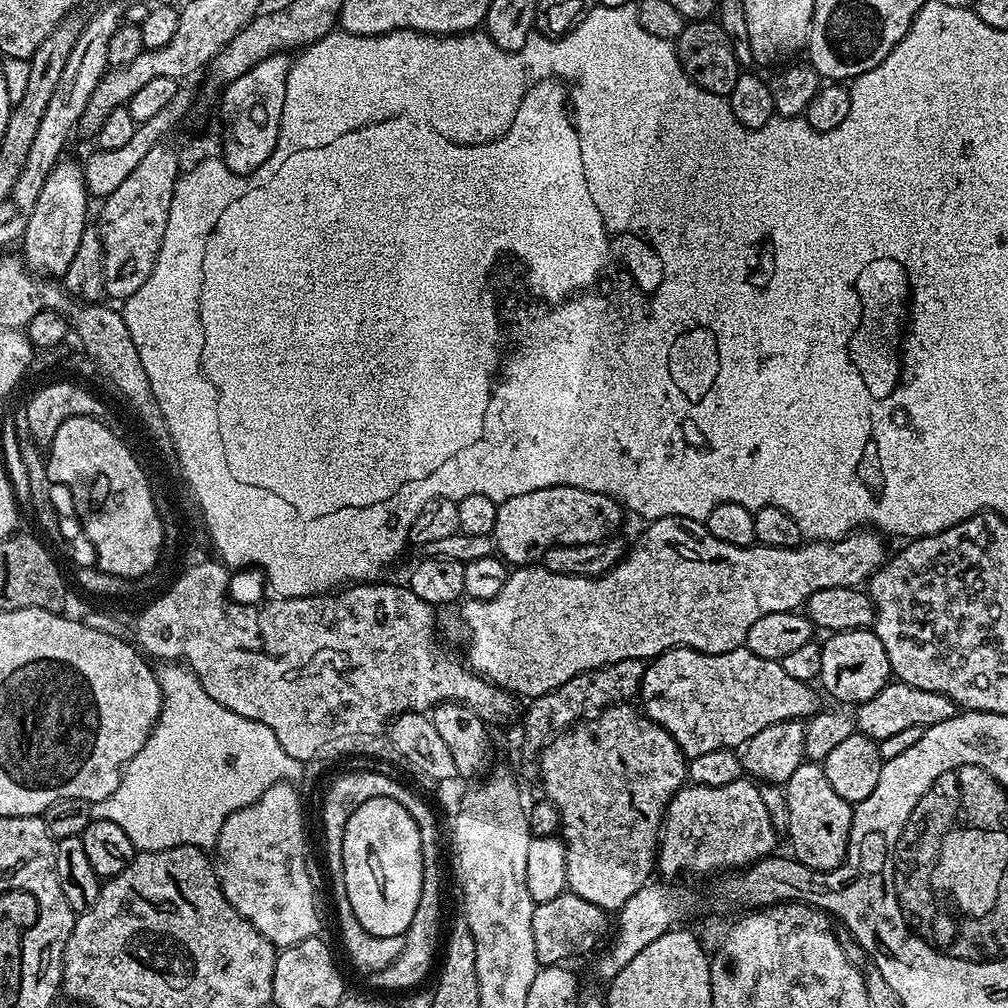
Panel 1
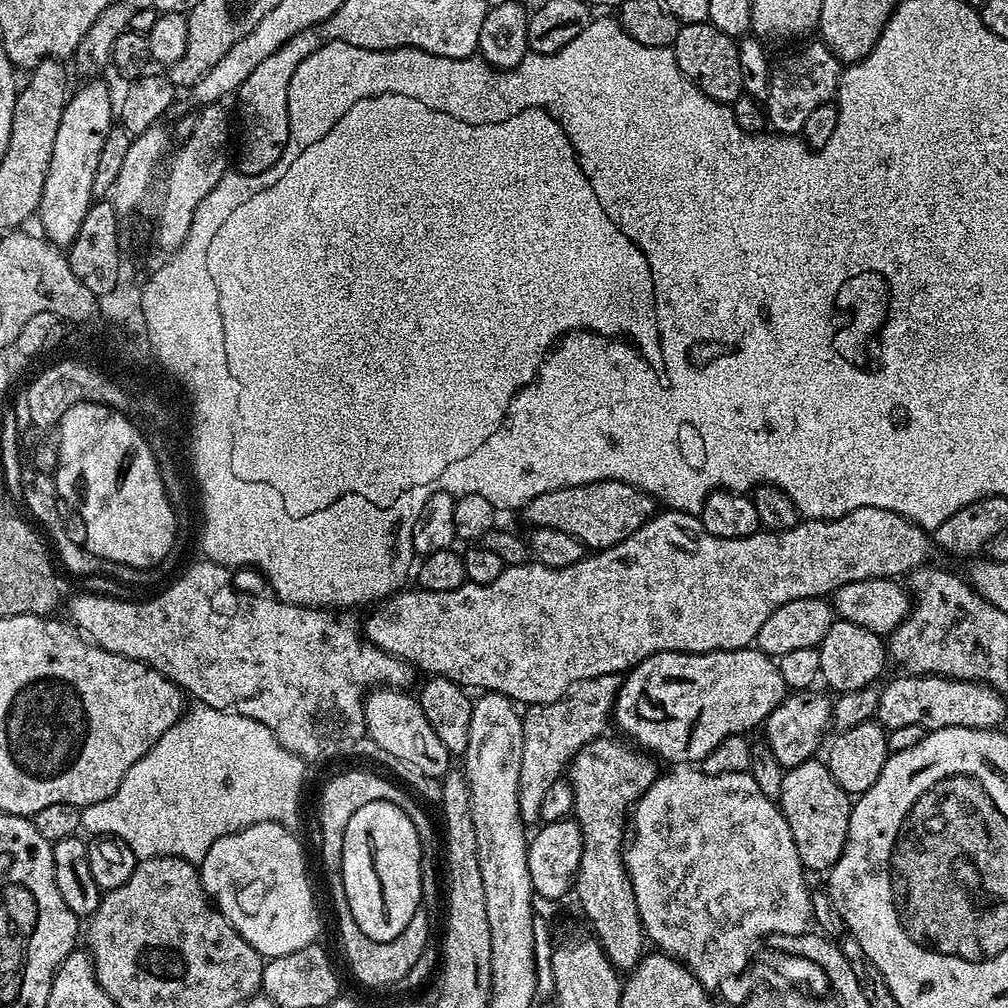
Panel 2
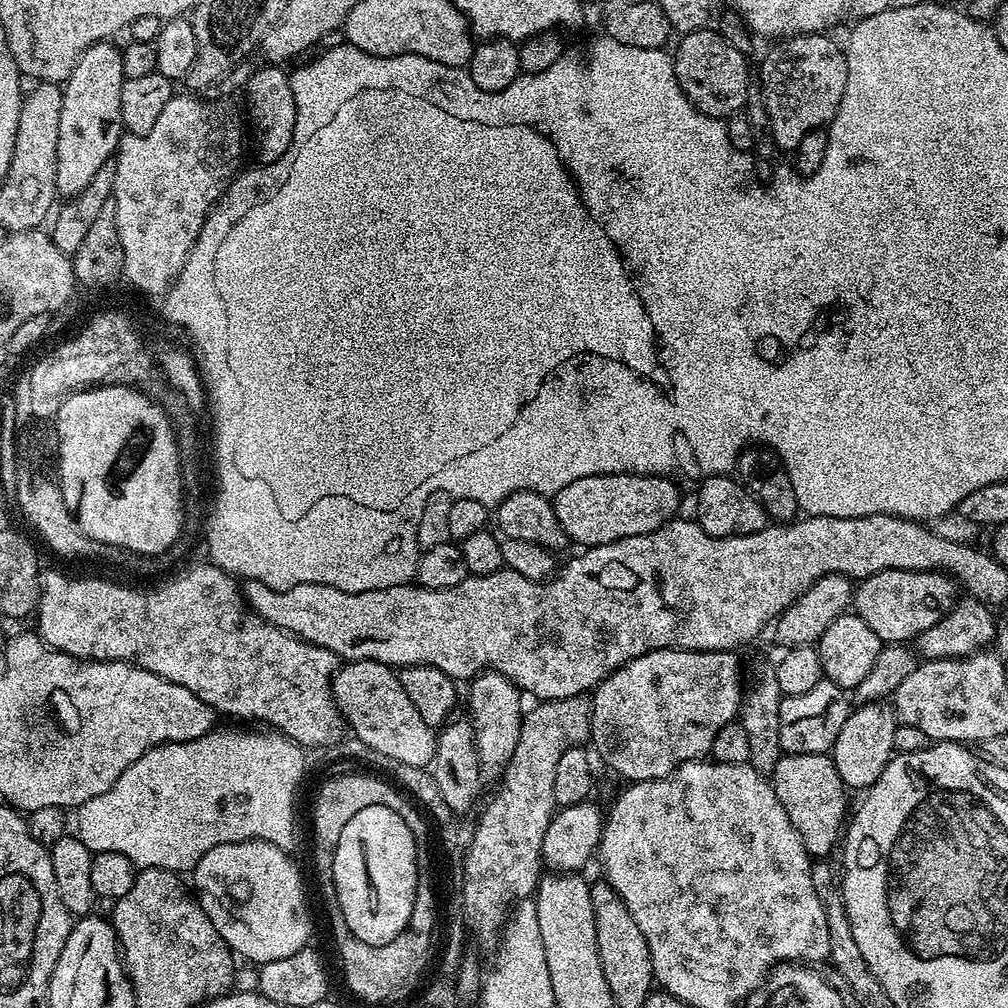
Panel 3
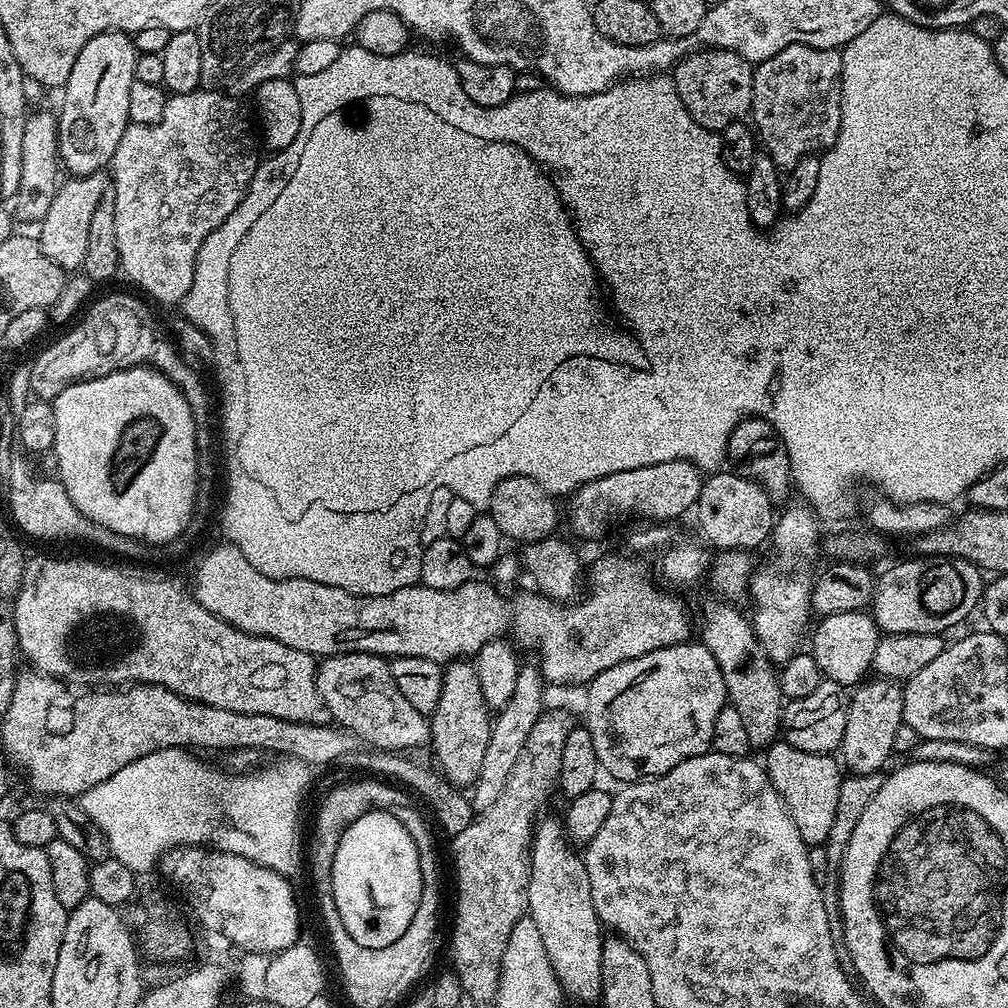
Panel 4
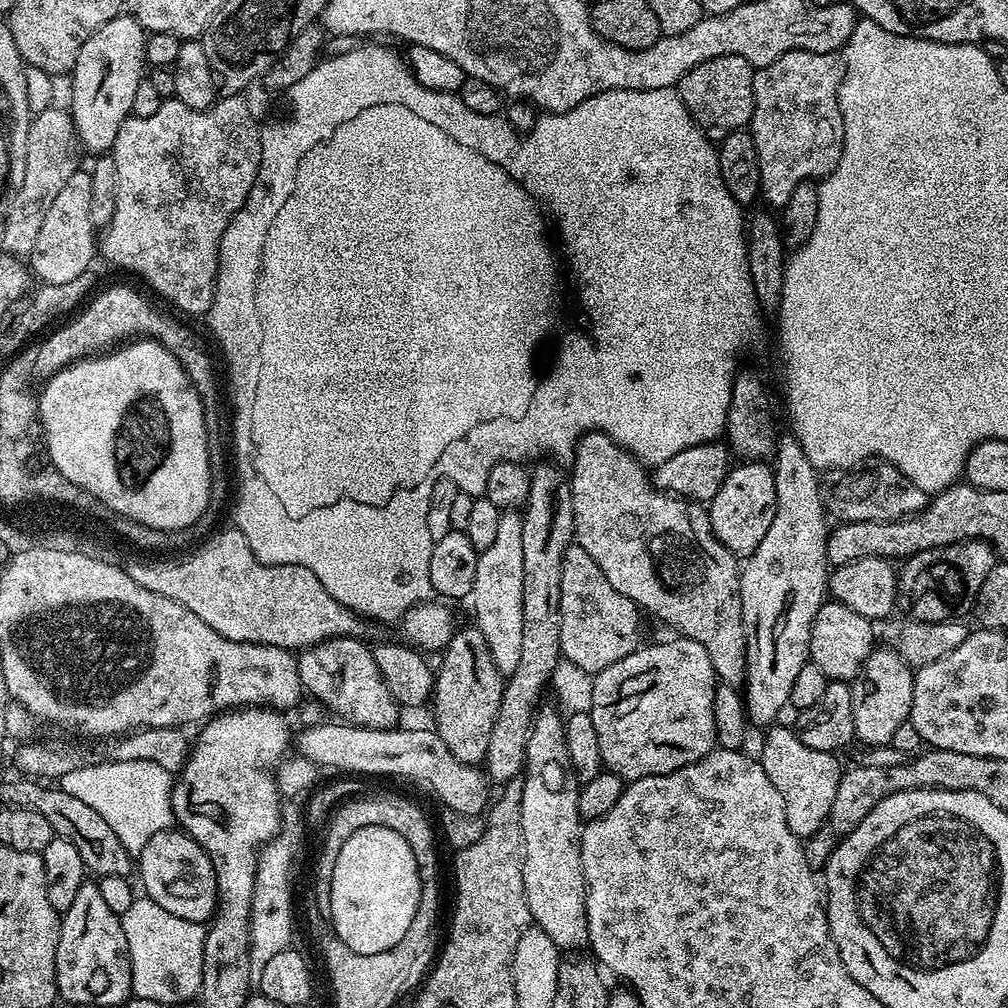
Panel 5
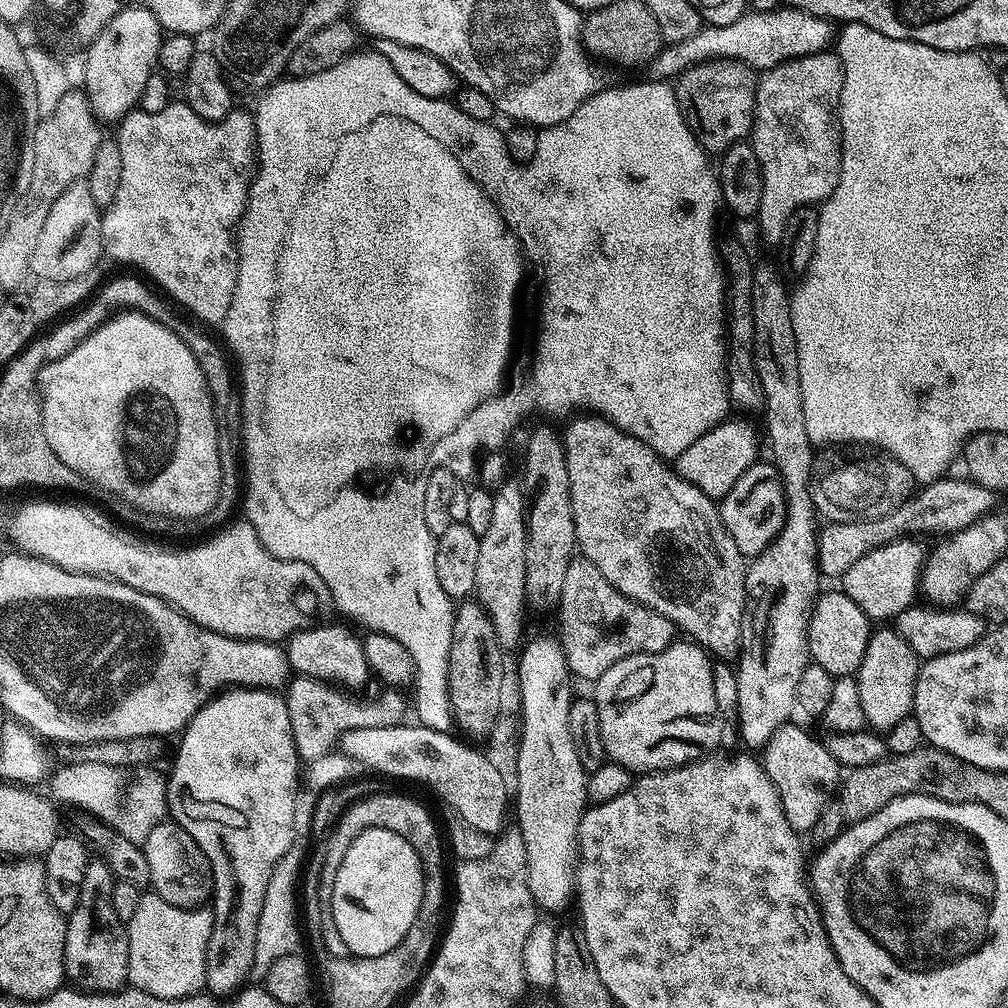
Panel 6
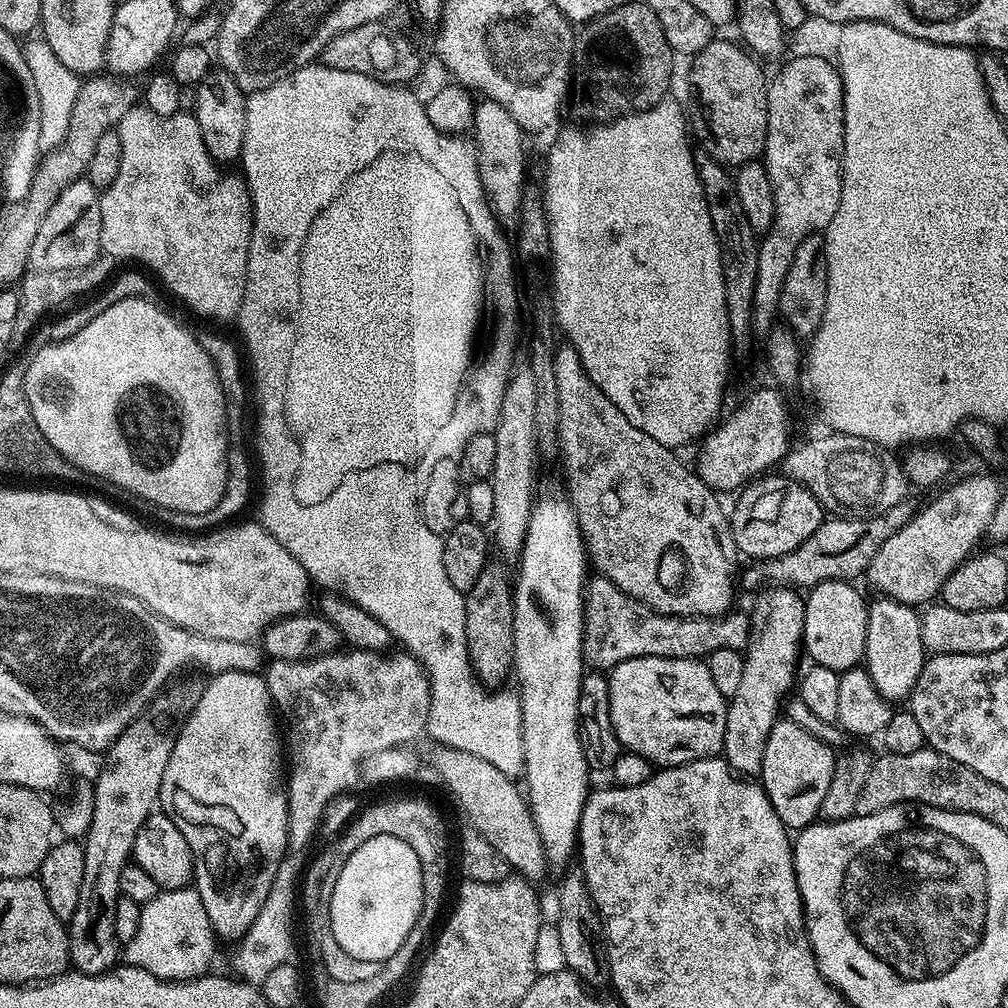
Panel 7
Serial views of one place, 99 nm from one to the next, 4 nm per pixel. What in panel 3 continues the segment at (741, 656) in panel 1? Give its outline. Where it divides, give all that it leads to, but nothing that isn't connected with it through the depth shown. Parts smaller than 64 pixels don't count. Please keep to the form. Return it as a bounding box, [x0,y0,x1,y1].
[591,648,742,781]

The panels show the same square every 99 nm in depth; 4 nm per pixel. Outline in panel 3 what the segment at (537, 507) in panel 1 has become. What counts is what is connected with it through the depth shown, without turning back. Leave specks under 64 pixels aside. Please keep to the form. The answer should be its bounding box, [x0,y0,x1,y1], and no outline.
[551,472,680,548]

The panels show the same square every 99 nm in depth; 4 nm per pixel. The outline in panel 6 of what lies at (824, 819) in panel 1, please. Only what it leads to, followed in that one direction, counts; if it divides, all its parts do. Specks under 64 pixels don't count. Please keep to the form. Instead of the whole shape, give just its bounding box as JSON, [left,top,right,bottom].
[762,722,842,834]

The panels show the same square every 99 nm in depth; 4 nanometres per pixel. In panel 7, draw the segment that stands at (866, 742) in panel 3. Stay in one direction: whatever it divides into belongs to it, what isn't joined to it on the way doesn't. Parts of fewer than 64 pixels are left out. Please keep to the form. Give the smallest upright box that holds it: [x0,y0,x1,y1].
[863,598,926,702]

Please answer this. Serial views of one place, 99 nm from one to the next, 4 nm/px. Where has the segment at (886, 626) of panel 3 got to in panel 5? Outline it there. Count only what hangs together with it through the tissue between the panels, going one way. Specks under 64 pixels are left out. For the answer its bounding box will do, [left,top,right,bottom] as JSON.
[898,540,998,622]

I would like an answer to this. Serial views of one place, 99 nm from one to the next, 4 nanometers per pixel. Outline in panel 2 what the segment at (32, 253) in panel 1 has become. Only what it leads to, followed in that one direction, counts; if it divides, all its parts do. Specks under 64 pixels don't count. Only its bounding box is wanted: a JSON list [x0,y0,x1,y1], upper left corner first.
[38,78,114,246]

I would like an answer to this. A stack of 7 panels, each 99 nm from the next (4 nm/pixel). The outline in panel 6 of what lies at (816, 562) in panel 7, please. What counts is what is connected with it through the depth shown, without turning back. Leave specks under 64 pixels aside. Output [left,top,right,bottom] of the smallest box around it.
[816,478,994,578]

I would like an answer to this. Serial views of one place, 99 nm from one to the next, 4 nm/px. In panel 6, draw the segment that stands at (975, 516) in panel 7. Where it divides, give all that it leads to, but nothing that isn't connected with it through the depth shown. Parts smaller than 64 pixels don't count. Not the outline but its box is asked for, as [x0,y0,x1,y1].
[842,538,926,622]

